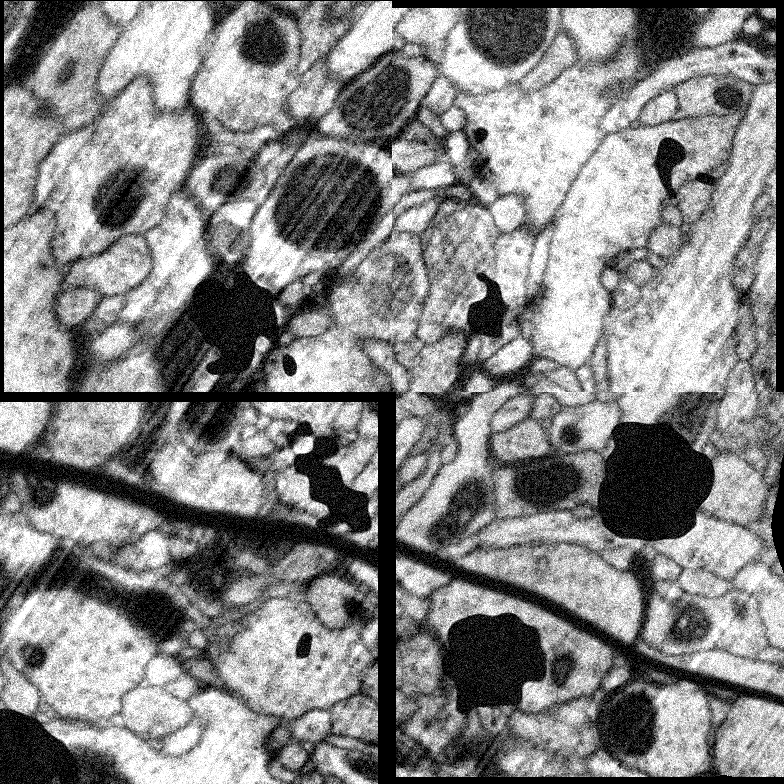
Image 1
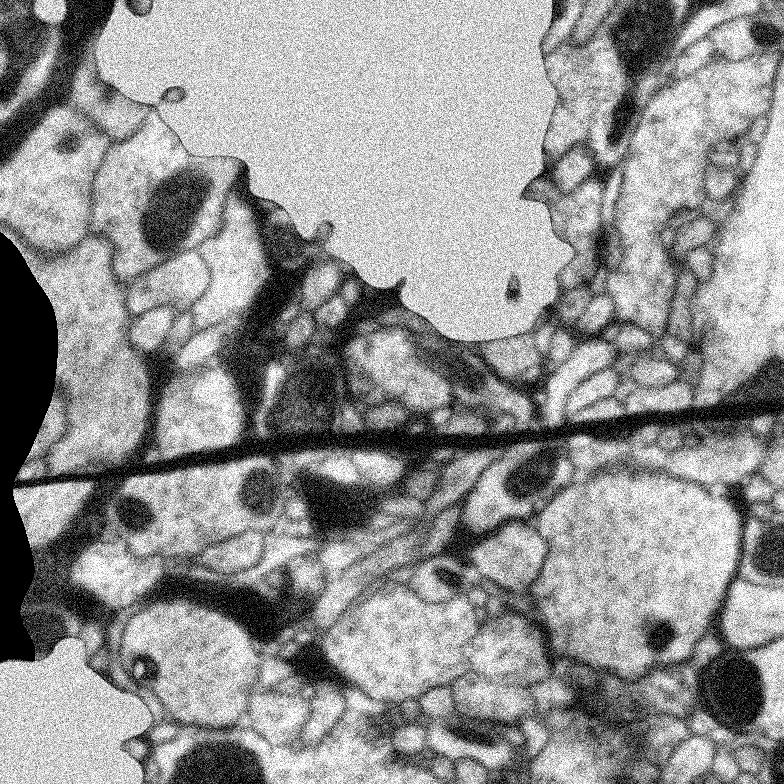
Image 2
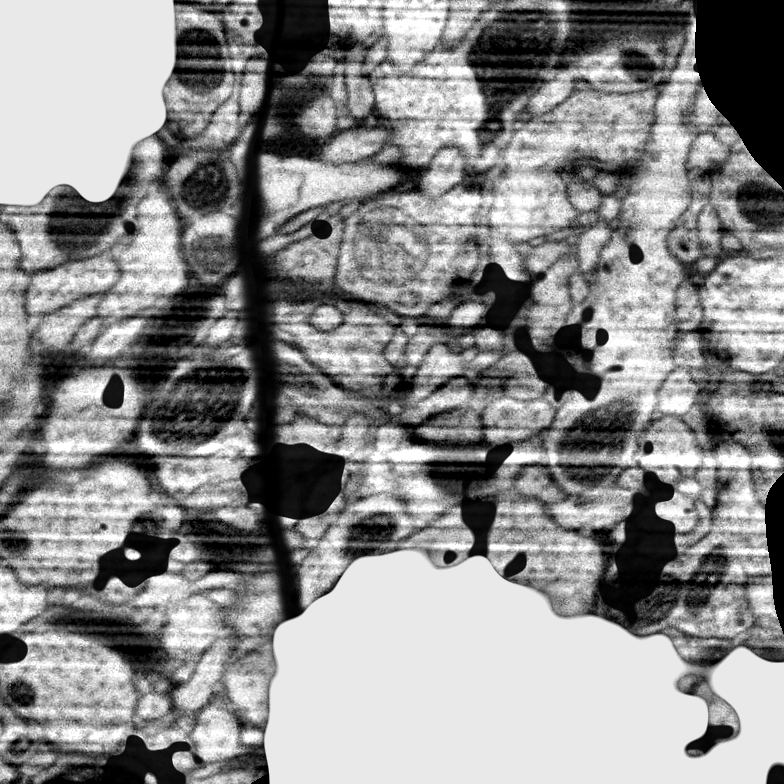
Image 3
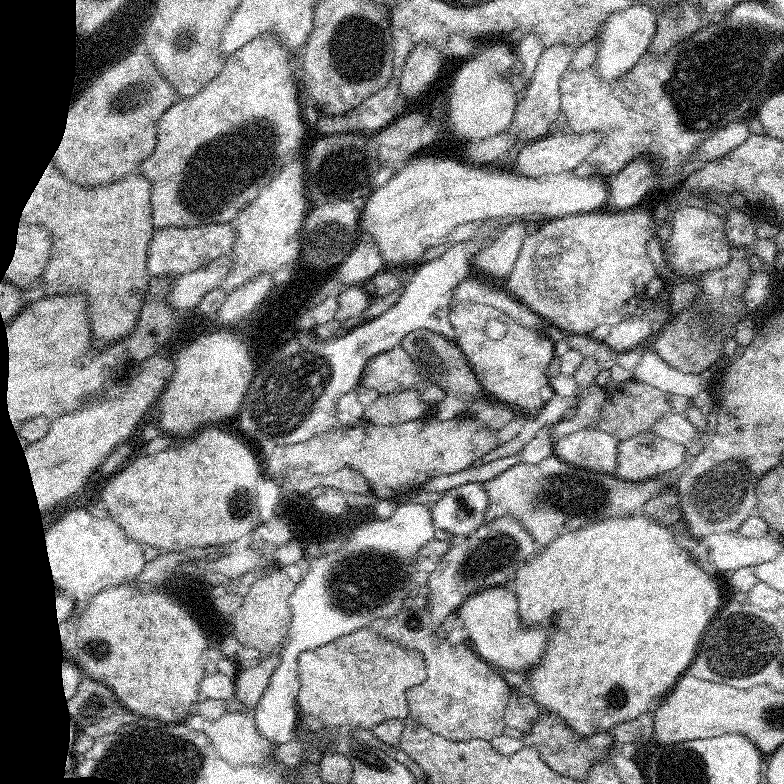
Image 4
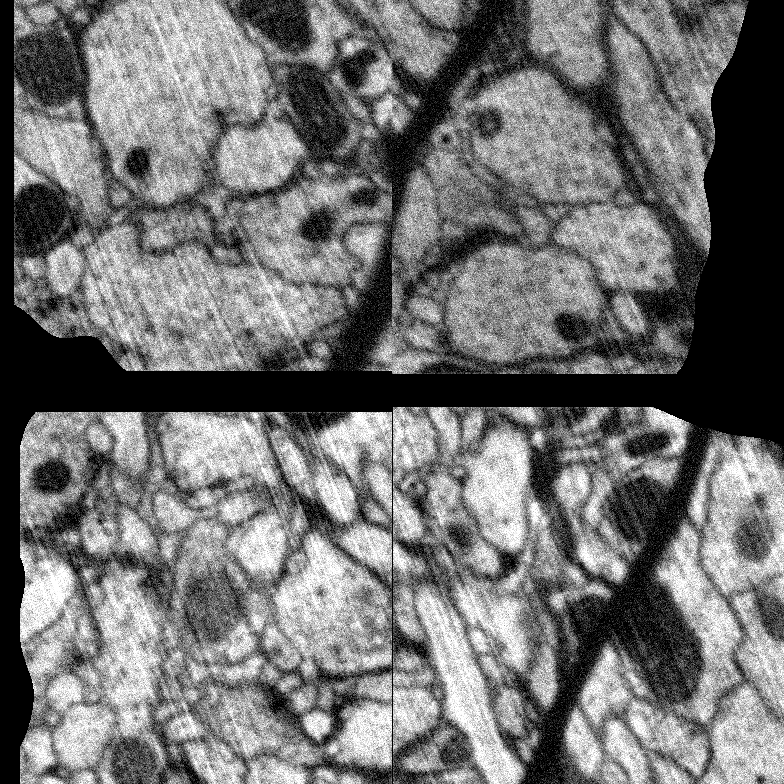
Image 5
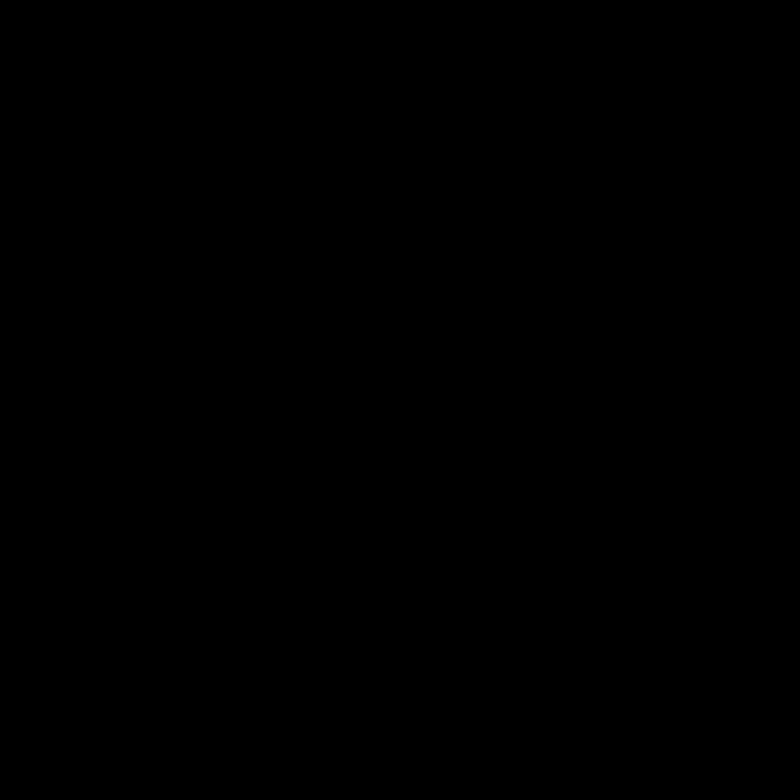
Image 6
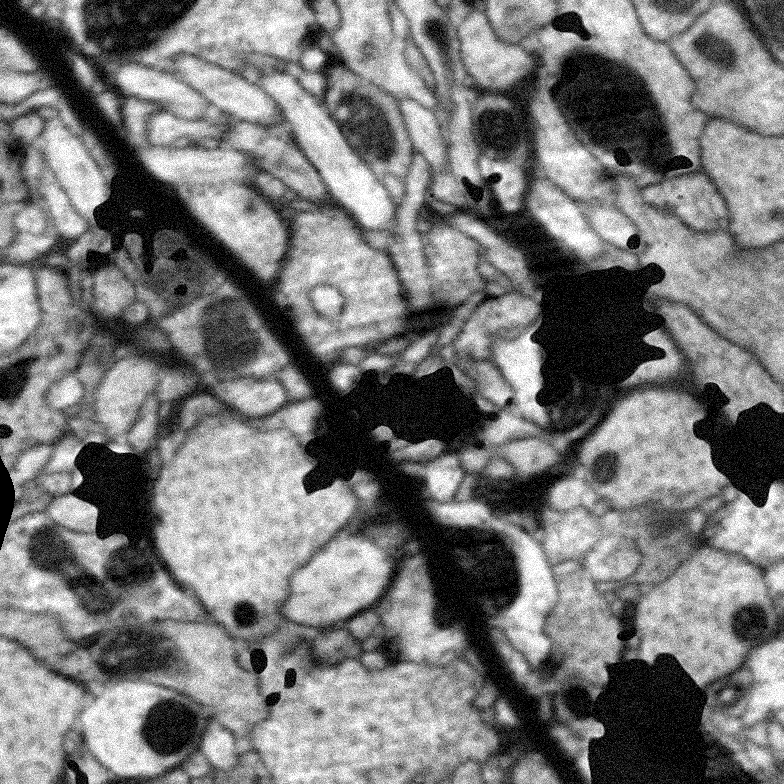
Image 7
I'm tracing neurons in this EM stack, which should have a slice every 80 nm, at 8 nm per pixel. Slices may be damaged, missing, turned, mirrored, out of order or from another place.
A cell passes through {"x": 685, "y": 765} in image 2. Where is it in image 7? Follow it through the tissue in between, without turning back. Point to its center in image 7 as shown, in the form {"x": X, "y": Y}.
{"x": 221, "y": 750}

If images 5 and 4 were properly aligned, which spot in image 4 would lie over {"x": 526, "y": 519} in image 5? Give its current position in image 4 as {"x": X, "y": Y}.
{"x": 450, "y": 102}

